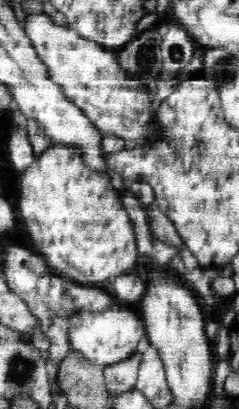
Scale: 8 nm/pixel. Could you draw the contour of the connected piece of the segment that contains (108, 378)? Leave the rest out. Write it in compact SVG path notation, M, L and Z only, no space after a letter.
M136 349L134 353L122 357L121 361L112 362L111 365L103 367L103 375L109 393L135 388L140 365L144 359L143 355Z

